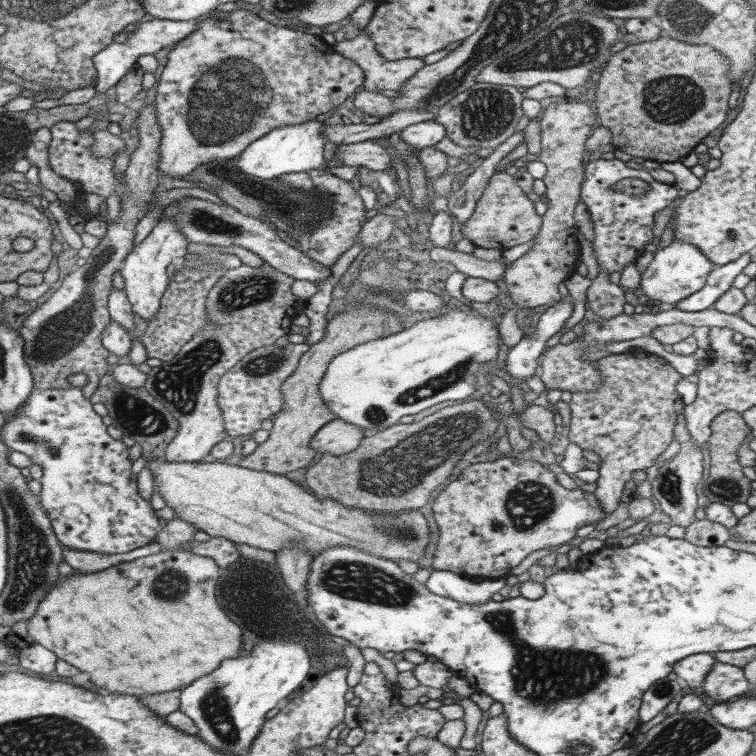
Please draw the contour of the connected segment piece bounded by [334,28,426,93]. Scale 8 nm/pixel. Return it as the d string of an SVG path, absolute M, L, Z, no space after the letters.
M362 28L352 40L344 40L335 45L335 50L356 62L366 76L362 89L381 93L382 90L400 91L403 85L426 64L422 59L385 60L377 52L375 43L367 30Z

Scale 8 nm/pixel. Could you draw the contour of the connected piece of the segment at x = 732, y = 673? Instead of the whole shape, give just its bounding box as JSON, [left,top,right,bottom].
[702,662,750,703]

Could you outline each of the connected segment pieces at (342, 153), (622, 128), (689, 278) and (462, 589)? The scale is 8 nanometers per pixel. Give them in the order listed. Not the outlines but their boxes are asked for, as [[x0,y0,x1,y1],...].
[[335,140,394,174],[593,30,732,163],[640,240,715,304],[426,570,505,603]]

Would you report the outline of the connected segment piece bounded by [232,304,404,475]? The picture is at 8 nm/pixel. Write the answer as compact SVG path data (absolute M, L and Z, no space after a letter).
M355 304L350 306L346 312L340 312L340 314L334 315L326 325L326 333L324 338L316 344L310 345L308 352L302 355L300 362L298 363L297 369L289 376L288 379L284 380L282 384L282 394L284 394L284 408L274 416L273 427L269 431L269 437L266 441L260 443L257 449L248 456L240 456L232 462L237 461L237 464L241 467L254 469L257 471L268 471L274 474L284 474L285 472L292 472L302 467L309 467L316 458L316 449L310 447L316 432L318 432L325 424L336 419L336 414L328 409L328 405L324 403L322 395L320 395L320 380L324 376L328 368L330 361L342 352L350 350L362 343L366 343L368 340L378 339L378 337L386 337L392 335L392 333L400 332L404 326L400 322L400 317L396 315L392 310L378 310L378 308L372 308L371 306L361 306Z

